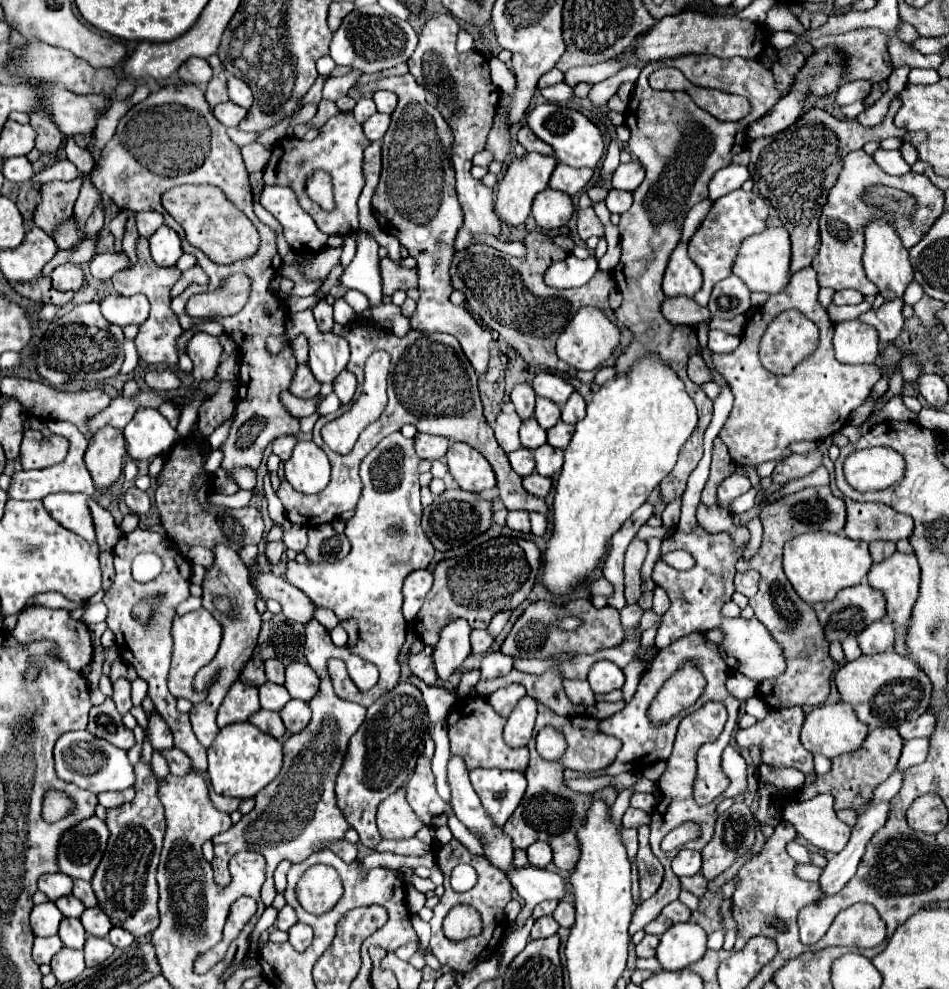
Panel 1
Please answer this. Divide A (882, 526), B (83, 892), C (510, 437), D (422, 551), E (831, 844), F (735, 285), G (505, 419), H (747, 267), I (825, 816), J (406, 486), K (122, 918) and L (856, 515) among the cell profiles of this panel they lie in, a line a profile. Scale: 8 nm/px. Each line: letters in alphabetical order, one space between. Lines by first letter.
A L
B
C G
D J
E I
F
H
K

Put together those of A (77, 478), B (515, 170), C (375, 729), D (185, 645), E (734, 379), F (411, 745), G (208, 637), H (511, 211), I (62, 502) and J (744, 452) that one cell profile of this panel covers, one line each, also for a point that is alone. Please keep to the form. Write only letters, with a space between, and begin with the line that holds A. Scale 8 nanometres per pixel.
A
B H
C F
D G
E J
I

